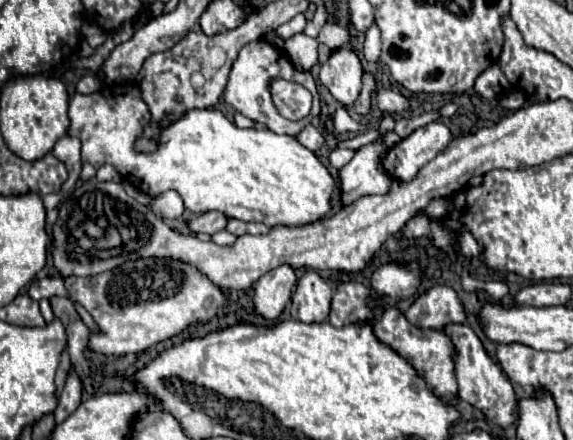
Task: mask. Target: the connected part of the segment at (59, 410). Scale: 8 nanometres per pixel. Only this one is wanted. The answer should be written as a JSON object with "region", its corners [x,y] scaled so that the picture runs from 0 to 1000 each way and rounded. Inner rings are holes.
{"region":[[[119,852],[119,866],[112,875],[112,889],[101,907],[101,925],[94,934],[98,961],[112,961],[143,916],[143,870],[136,861],[136,852]]]}

